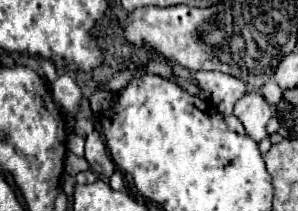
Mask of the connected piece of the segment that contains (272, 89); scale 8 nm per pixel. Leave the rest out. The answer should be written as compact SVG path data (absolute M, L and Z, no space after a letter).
M268 80L268 84L262 86L262 96L268 100L268 104L278 104L282 98L282 90L274 80Z

